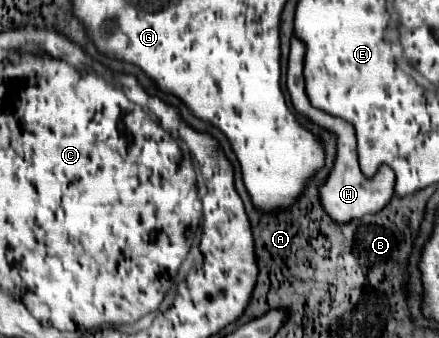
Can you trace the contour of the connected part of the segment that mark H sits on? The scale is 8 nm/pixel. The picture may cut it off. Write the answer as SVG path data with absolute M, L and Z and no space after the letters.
M292 38L290 58L288 58L288 78L286 78L286 88L288 88L288 94L290 94L290 102L292 102L292 106L294 106L296 112L300 112L302 116L306 116L316 126L320 126L324 130L330 130L336 136L336 158L334 158L334 164L332 164L330 174L324 180L324 184L318 186L320 206L340 226L350 224L352 220L358 220L358 218L362 218L366 214L378 214L378 212L384 210L384 206L392 198L392 192L394 192L394 172L390 172L390 168L380 168L378 176L374 176L374 178L362 176L362 172L358 168L358 158L356 158L354 128L350 128L350 124L346 124L344 120L334 120L334 116L326 116L324 112L318 112L316 108L310 108L308 96L304 92L302 56L304 56L302 42L298 42L296 38Z

